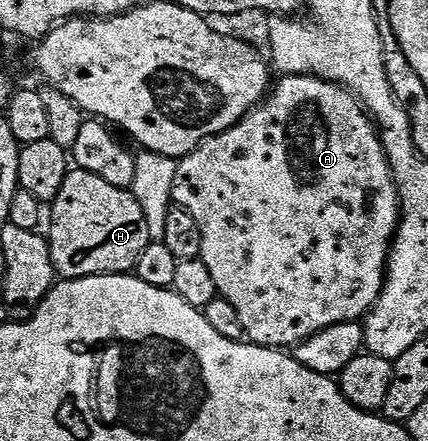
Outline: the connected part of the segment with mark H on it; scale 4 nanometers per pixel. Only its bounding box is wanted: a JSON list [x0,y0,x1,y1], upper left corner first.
[47,168,150,278]

